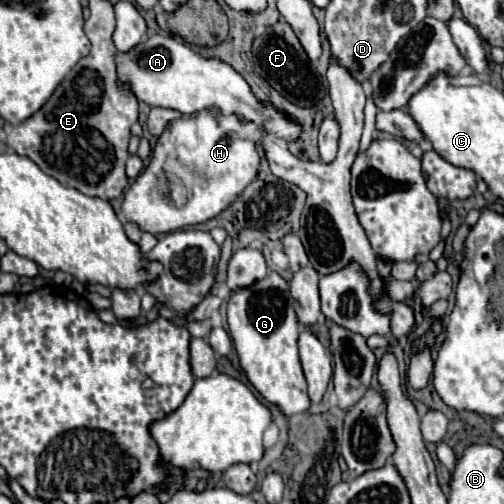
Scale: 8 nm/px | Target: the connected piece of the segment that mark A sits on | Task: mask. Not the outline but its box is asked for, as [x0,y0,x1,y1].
[117,34,301,142]

